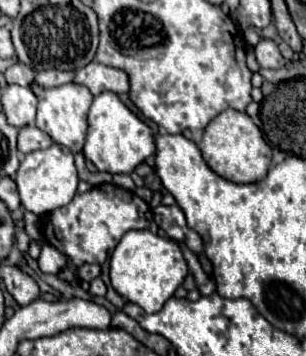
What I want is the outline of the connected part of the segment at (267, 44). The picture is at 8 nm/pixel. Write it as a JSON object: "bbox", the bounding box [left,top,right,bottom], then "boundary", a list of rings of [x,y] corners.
{"bbox":[255,39,287,69],"boundary":[[[261,39],[257,45],[255,45],[255,55],[257,55],[257,61],[261,67],[269,67],[269,69],[277,69],[277,67],[283,67],[287,61],[283,59],[283,55],[279,53],[279,47],[275,41],[271,39]]]}

